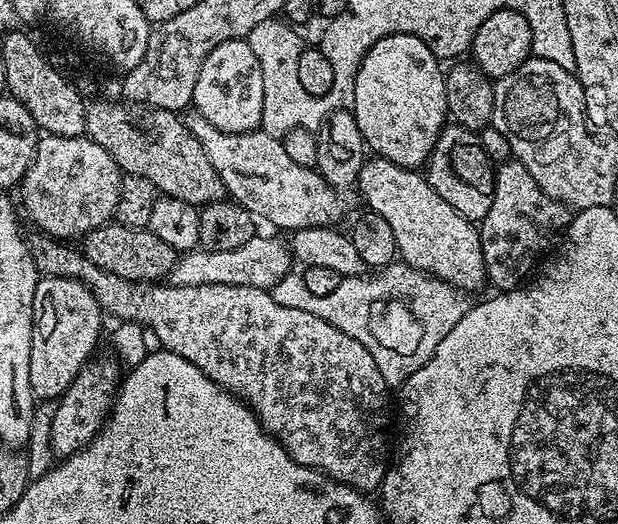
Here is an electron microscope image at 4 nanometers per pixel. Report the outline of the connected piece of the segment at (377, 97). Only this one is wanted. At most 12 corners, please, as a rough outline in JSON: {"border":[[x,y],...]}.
{"border":[[386,35],[350,112],[375,156],[419,170],[449,120],[441,58]]}

